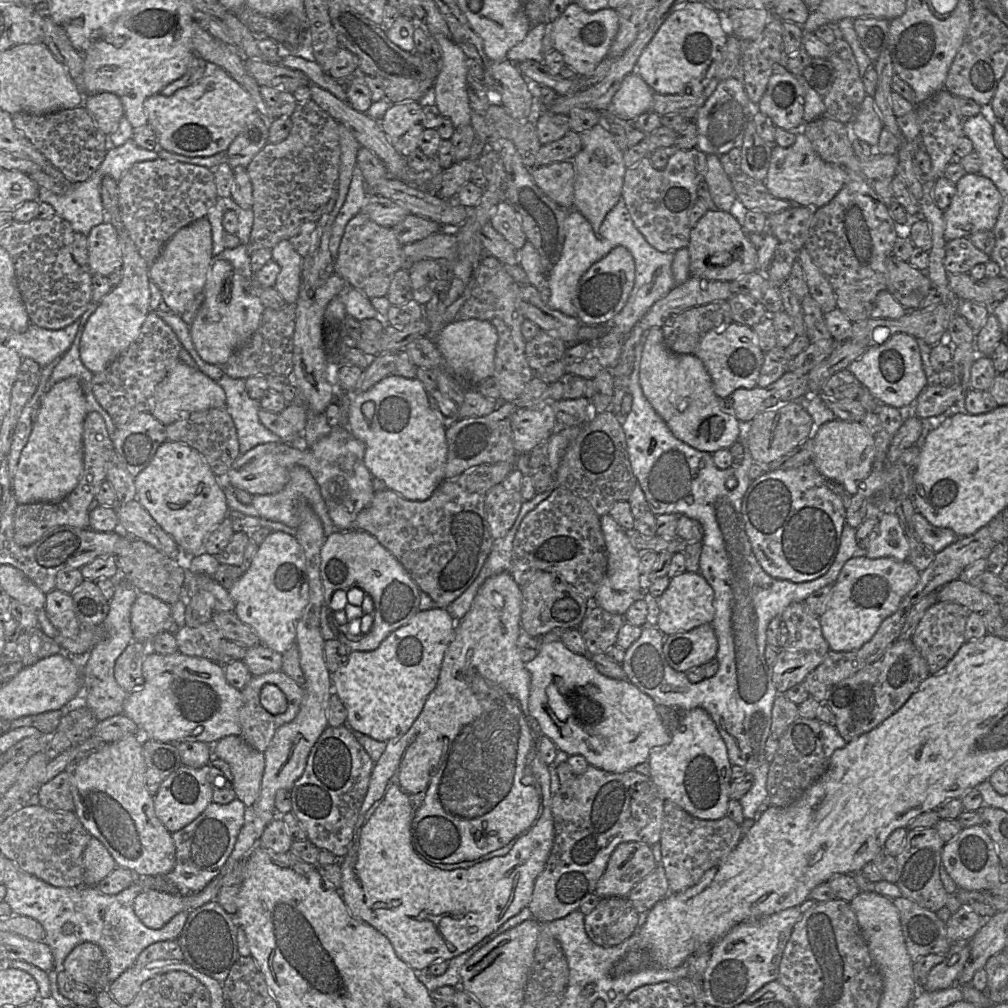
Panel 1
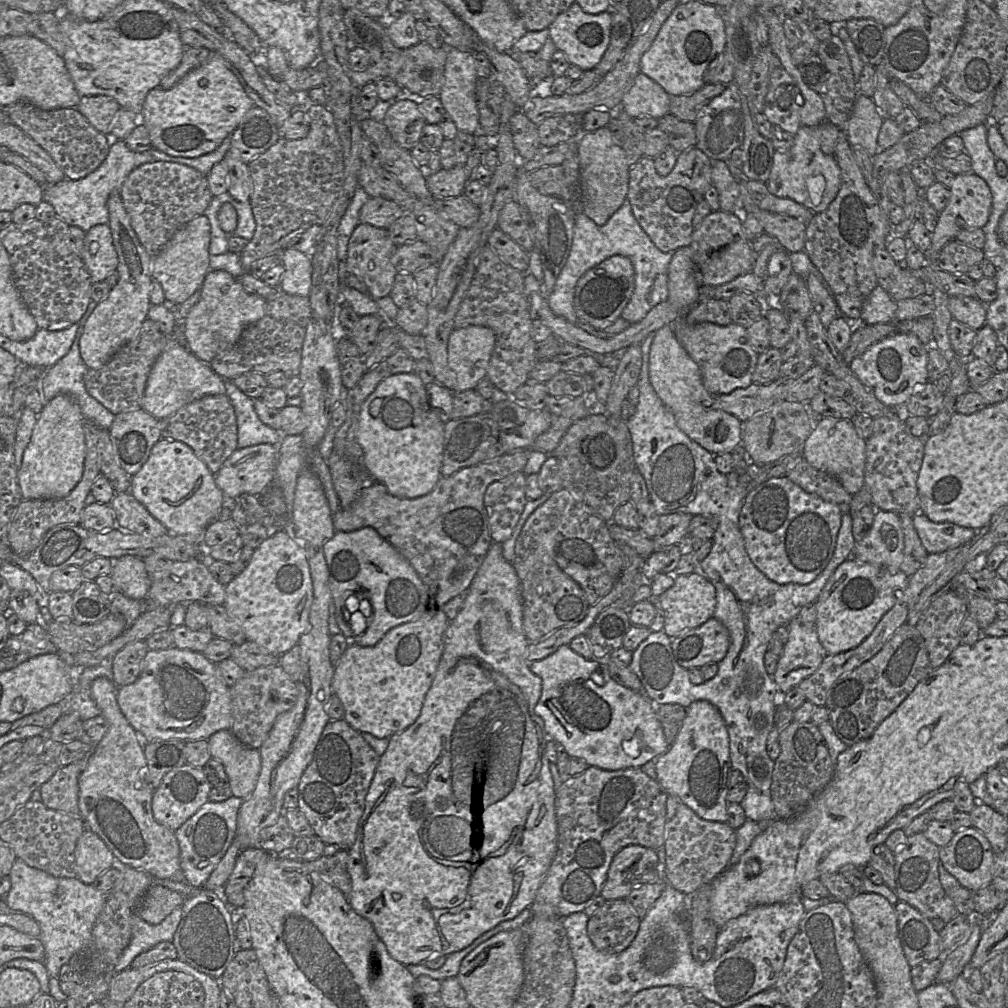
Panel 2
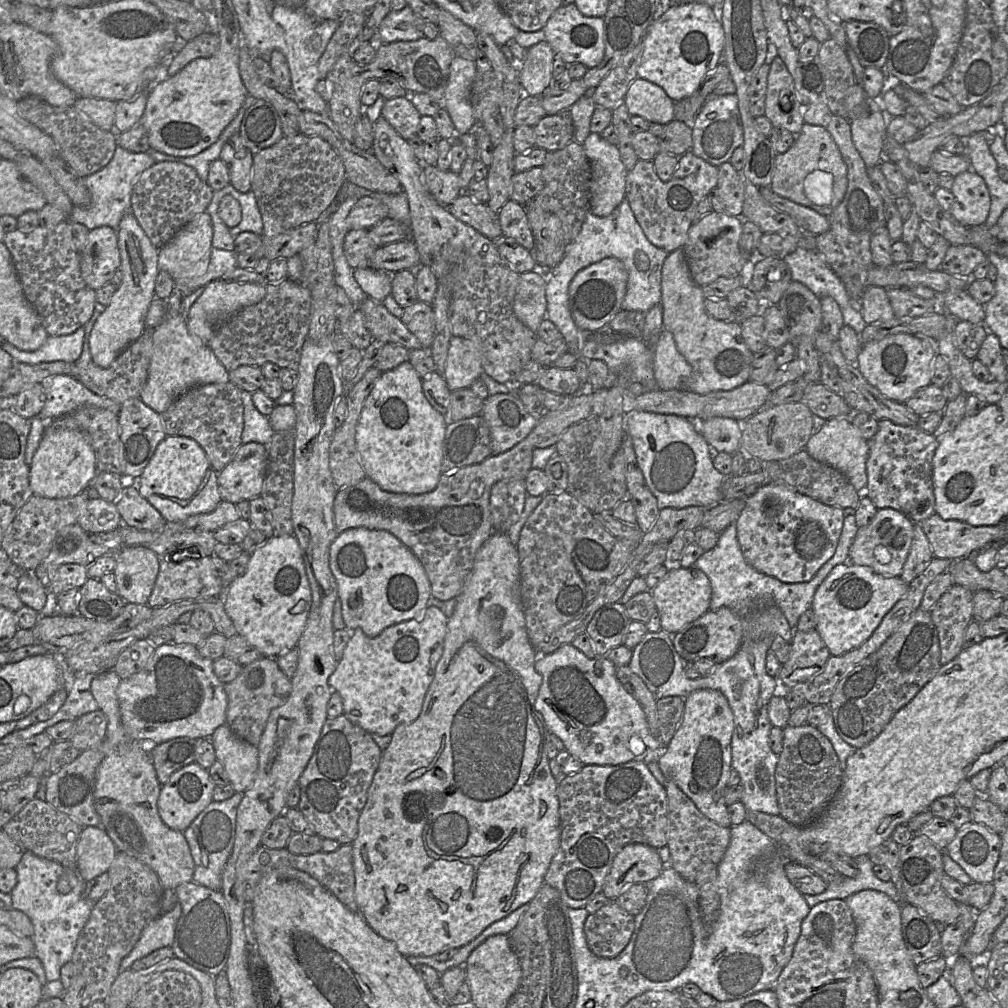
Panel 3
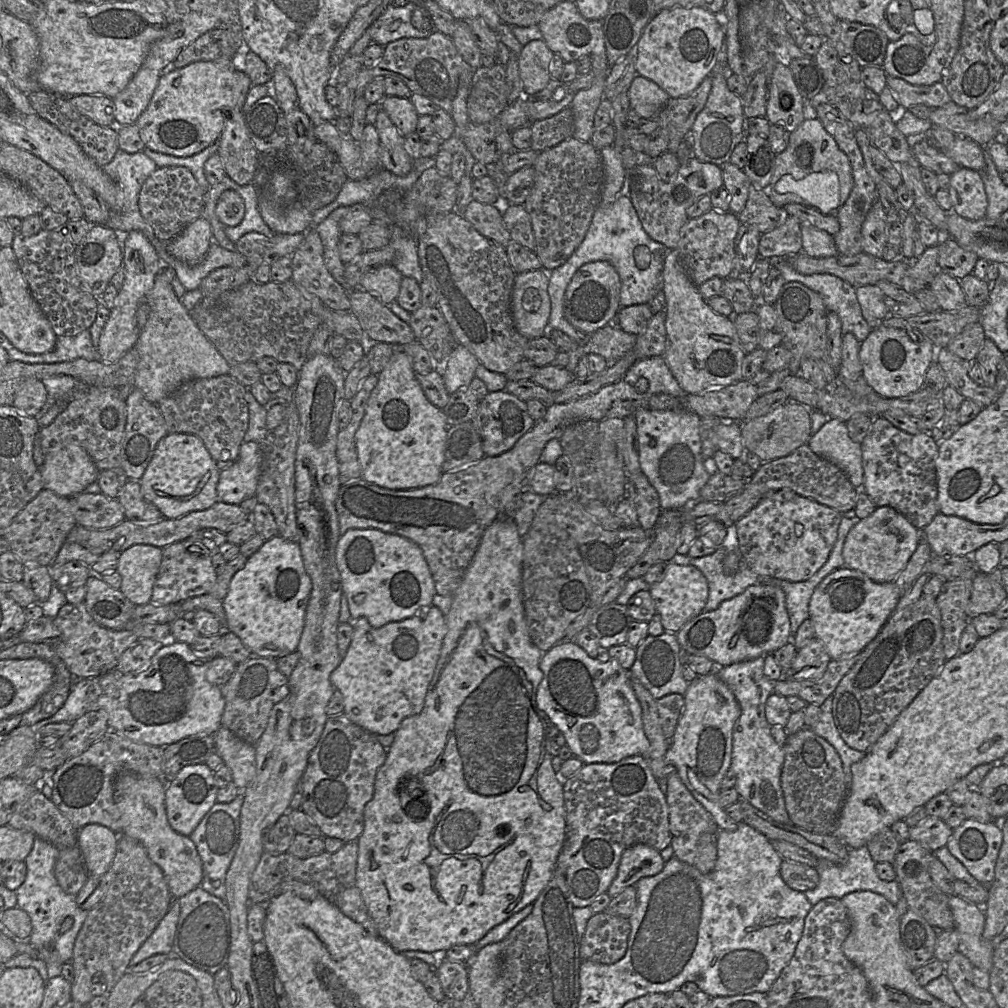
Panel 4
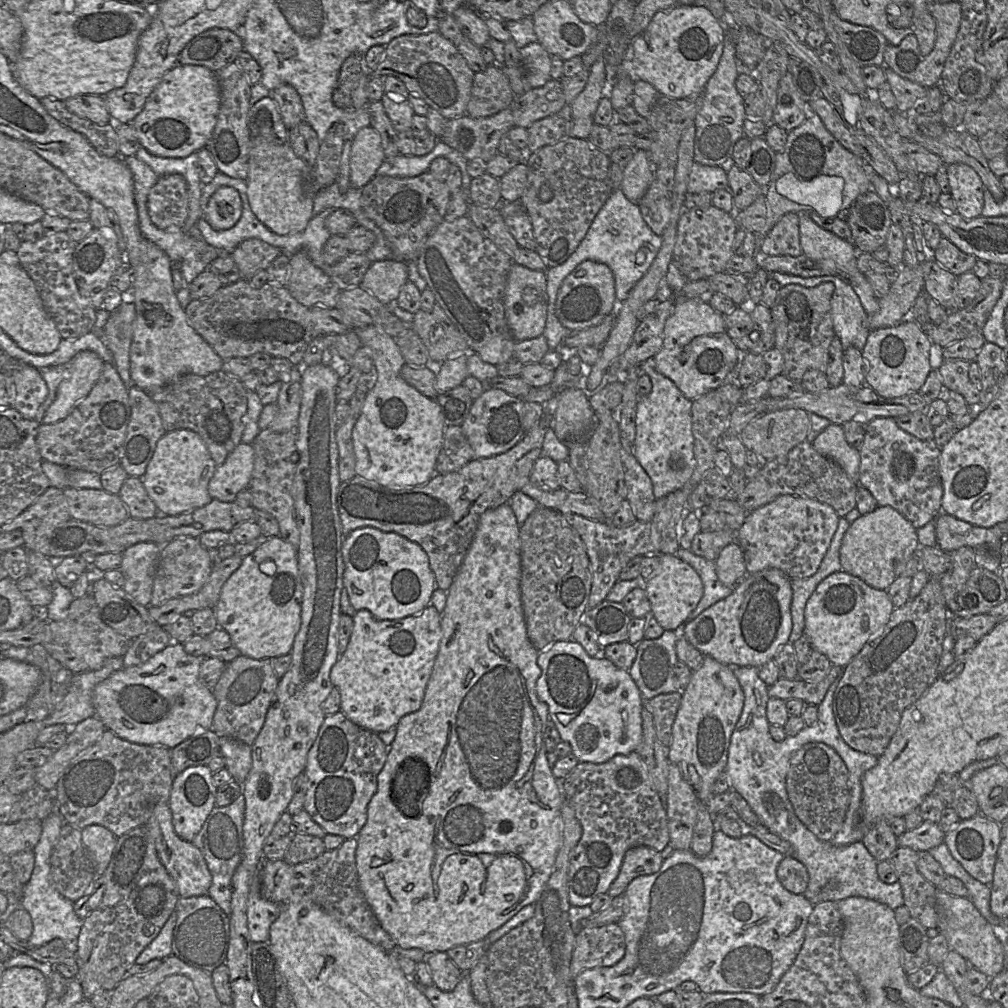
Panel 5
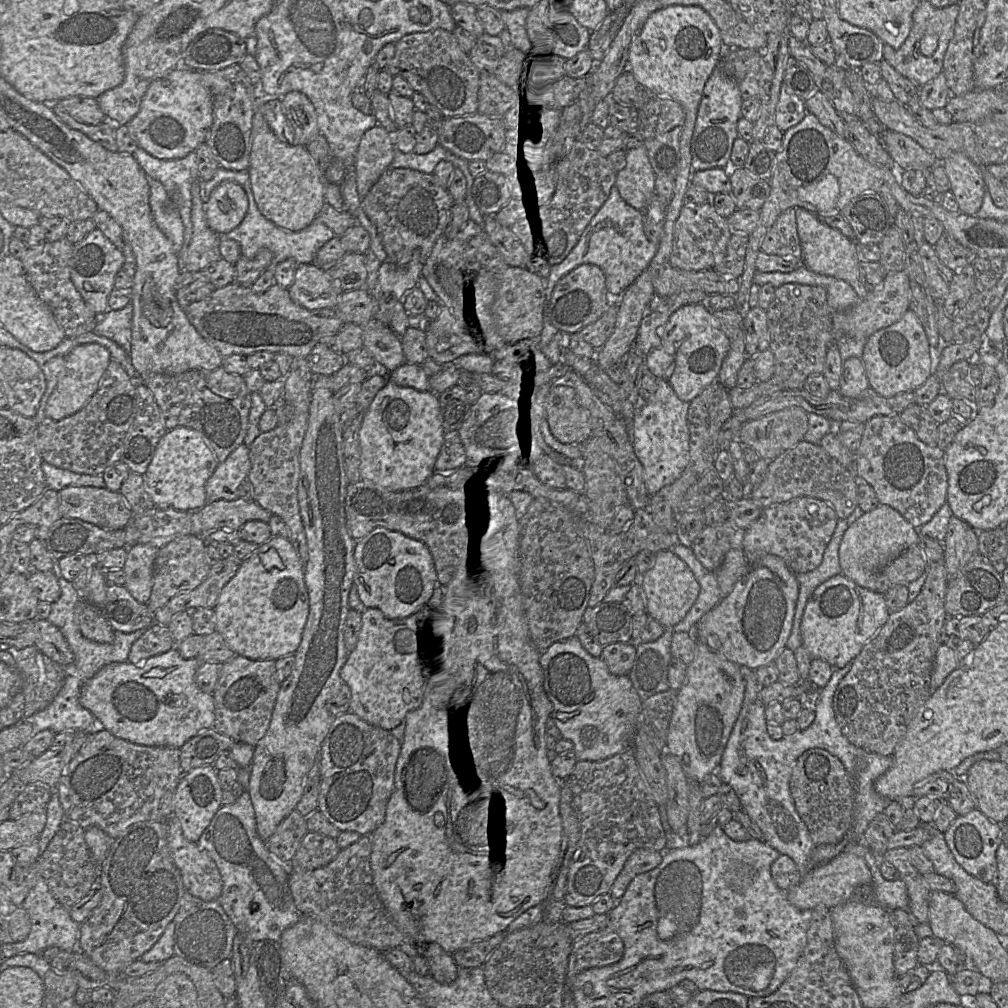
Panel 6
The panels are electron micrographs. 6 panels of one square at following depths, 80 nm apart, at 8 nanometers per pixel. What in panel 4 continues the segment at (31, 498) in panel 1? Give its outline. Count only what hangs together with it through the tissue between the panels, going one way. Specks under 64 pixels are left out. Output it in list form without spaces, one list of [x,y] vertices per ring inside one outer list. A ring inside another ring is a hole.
[[[75,444],[47,453],[39,470],[44,489],[62,497],[82,493],[99,474],[89,454]]]

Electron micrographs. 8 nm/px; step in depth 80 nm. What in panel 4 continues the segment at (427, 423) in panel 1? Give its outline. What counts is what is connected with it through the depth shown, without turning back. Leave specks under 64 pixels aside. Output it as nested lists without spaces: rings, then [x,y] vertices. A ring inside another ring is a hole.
[[[397,348],[396,351],[393,353],[390,361],[386,365],[386,367],[378,375],[378,383],[373,389],[373,391],[371,392],[371,395],[368,399],[368,403],[365,409],[365,414],[355,433],[356,450],[358,454],[358,460],[360,462],[360,466],[362,470],[361,478],[379,487],[391,489],[391,490],[416,489],[416,488],[422,488],[437,483],[443,473],[442,464],[444,461],[446,436],[447,436],[448,428],[449,426],[446,422],[446,416],[443,413],[443,411],[435,407],[433,404],[431,404],[427,399],[427,397],[425,396],[425,393],[419,381],[417,380],[416,373],[413,370],[409,356],[404,352],[403,348]]]

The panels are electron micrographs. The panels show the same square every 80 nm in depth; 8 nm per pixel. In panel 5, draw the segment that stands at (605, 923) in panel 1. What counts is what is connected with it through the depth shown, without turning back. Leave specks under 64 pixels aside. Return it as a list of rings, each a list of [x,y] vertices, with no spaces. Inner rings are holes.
[[[618,923],[580,928],[570,967],[574,982],[586,969],[615,965],[624,957],[625,951],[625,935]]]

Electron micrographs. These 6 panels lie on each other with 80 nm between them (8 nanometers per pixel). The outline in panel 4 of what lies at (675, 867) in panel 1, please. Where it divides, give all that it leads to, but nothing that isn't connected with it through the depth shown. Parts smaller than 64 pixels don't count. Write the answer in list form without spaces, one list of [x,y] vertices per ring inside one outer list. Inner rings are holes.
[[[669,768],[666,777],[666,802],[669,814],[669,830],[671,833],[670,846],[674,855],[680,861],[693,865],[697,857],[698,841],[703,833],[710,833],[718,836],[720,828],[713,816],[694,798],[679,774],[674,768]]]

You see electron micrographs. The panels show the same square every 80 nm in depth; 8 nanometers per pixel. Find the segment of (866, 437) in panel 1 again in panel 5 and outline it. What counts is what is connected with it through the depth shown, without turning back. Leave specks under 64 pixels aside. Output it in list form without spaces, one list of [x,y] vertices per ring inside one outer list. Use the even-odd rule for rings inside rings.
[[[830,423],[812,442],[812,446],[837,463],[853,482],[859,482],[860,453],[846,441],[842,425]]]

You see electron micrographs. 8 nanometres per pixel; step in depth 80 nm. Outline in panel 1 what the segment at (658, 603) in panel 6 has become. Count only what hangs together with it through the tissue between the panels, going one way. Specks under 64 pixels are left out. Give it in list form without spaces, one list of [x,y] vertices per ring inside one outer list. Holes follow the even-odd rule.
[[[684,572],[673,577],[658,603],[661,612],[657,626],[665,636],[711,624],[715,615],[714,591],[700,572]]]

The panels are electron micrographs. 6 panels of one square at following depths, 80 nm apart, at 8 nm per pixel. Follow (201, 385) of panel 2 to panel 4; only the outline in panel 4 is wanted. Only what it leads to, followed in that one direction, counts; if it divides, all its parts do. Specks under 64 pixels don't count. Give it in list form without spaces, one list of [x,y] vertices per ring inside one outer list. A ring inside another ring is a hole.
[[[160,270],[153,288],[146,295],[150,313],[134,346],[140,357],[135,389],[139,389],[154,404],[158,404],[190,380],[218,377],[228,374],[230,370],[227,361],[198,328],[191,312],[182,305],[172,283],[164,281],[162,274]]]

